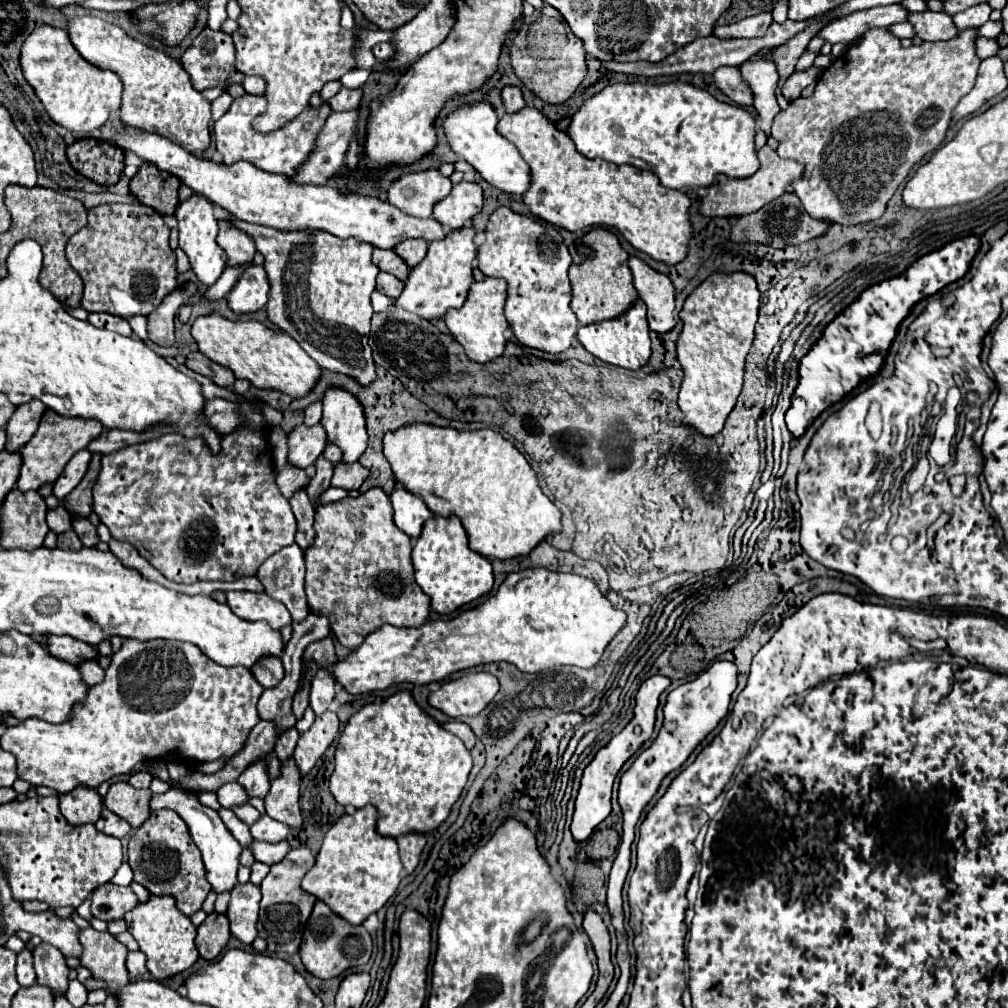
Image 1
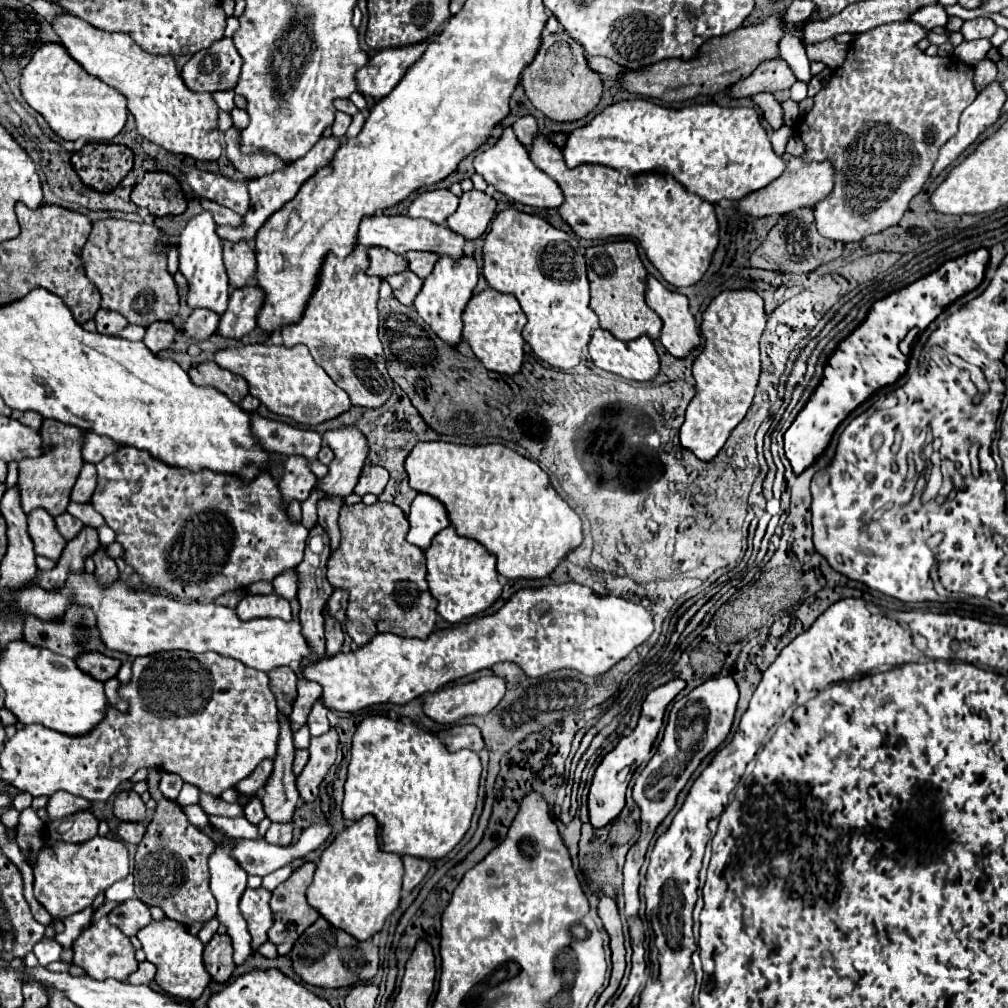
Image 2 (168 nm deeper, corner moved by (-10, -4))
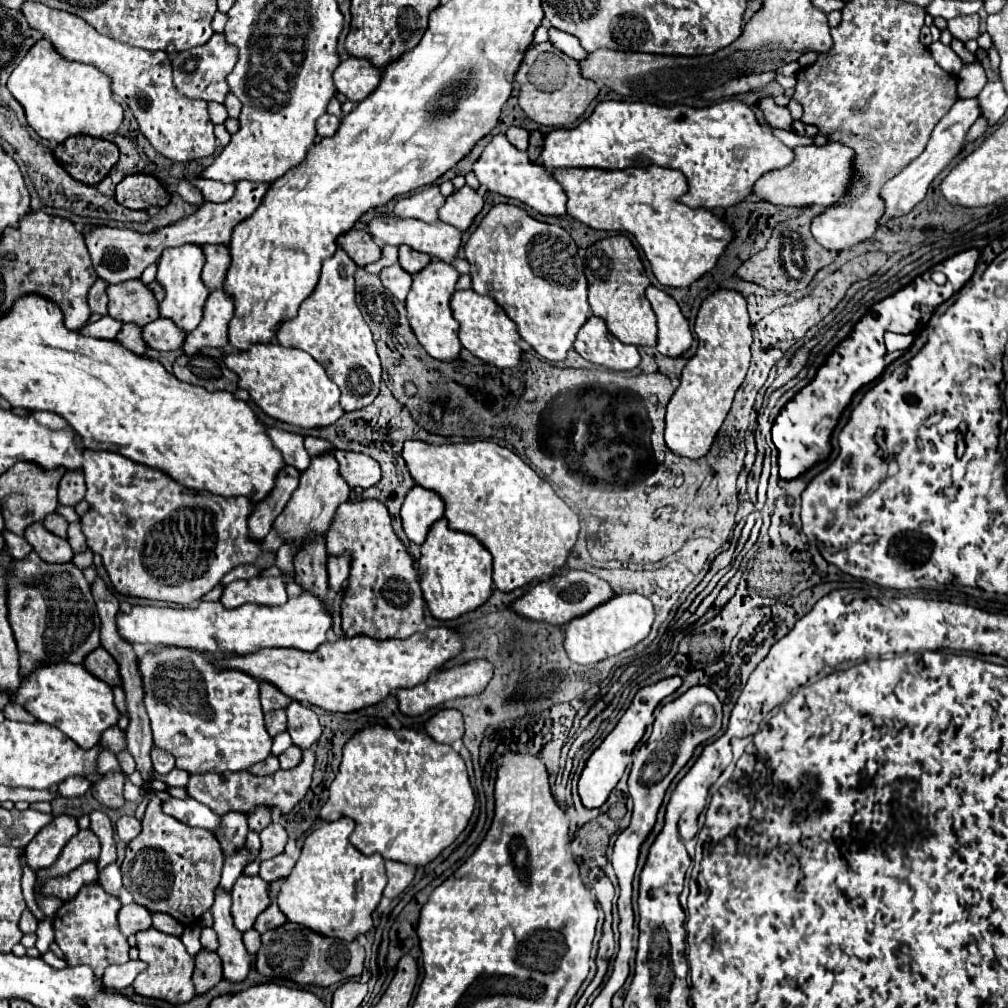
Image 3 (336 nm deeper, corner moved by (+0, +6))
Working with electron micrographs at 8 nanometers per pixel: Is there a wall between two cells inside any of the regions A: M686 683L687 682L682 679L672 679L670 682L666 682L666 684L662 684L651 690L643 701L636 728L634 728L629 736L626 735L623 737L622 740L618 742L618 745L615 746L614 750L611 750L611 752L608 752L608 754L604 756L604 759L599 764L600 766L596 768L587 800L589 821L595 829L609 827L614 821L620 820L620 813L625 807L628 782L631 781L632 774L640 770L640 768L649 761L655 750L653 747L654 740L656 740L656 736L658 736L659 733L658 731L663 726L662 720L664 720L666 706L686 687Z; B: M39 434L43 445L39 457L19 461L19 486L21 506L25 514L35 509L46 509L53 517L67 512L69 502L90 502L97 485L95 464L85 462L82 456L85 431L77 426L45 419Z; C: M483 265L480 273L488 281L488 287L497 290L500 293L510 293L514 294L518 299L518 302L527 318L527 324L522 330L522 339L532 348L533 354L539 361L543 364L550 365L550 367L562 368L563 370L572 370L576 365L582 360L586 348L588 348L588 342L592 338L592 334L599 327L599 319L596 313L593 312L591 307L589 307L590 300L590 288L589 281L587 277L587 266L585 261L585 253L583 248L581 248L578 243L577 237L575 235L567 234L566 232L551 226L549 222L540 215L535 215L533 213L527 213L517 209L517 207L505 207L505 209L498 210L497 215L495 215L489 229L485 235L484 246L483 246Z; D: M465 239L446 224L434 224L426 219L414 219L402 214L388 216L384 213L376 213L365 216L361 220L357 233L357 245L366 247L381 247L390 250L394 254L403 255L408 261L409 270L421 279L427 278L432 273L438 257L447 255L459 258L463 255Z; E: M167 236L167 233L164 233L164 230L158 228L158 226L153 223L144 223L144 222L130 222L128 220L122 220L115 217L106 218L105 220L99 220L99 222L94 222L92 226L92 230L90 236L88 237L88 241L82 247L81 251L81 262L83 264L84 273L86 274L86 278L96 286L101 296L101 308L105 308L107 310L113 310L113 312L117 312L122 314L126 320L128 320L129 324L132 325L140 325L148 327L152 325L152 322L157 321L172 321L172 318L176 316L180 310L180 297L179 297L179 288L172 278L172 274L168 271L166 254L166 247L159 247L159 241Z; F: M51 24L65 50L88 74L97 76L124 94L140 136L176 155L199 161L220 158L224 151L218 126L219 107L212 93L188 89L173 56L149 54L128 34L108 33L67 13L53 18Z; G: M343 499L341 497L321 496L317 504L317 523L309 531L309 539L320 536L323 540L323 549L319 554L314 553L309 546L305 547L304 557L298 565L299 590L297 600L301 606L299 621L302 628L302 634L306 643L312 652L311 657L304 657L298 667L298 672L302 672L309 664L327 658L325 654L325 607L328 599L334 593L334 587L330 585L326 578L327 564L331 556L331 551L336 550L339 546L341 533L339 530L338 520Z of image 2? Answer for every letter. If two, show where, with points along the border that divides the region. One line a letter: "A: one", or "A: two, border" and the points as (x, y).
A: one
B: two, border (85, 462), (71, 487), (70, 500)
C: one
D: two, border (403, 255), (409, 250), (416, 249), (435, 252), (439, 256)
E: one
F: one
G: two, border (317, 522), (327, 534), (331, 550)

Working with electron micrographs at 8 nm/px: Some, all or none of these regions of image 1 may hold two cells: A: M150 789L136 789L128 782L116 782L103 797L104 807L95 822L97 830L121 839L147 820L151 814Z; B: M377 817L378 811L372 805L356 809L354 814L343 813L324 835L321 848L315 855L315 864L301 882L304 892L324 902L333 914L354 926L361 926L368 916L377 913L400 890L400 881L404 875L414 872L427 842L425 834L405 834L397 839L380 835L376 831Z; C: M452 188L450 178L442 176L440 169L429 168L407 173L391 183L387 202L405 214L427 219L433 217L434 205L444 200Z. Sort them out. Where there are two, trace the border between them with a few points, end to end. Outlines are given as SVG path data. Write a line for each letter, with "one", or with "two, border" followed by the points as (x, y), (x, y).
A: two, border (104, 807), (119, 815), (133, 829)
B: two, border (397, 839), (398, 856), (404, 874)
C: one

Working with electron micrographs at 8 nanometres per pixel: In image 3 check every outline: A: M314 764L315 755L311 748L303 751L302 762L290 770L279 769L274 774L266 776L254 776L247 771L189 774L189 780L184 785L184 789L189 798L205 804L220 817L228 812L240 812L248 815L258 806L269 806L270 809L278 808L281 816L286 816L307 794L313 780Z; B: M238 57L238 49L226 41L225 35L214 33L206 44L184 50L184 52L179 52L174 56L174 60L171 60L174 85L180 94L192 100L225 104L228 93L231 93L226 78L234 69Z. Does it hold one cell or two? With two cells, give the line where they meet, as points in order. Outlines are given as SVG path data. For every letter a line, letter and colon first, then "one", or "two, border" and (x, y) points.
A: one
B: one

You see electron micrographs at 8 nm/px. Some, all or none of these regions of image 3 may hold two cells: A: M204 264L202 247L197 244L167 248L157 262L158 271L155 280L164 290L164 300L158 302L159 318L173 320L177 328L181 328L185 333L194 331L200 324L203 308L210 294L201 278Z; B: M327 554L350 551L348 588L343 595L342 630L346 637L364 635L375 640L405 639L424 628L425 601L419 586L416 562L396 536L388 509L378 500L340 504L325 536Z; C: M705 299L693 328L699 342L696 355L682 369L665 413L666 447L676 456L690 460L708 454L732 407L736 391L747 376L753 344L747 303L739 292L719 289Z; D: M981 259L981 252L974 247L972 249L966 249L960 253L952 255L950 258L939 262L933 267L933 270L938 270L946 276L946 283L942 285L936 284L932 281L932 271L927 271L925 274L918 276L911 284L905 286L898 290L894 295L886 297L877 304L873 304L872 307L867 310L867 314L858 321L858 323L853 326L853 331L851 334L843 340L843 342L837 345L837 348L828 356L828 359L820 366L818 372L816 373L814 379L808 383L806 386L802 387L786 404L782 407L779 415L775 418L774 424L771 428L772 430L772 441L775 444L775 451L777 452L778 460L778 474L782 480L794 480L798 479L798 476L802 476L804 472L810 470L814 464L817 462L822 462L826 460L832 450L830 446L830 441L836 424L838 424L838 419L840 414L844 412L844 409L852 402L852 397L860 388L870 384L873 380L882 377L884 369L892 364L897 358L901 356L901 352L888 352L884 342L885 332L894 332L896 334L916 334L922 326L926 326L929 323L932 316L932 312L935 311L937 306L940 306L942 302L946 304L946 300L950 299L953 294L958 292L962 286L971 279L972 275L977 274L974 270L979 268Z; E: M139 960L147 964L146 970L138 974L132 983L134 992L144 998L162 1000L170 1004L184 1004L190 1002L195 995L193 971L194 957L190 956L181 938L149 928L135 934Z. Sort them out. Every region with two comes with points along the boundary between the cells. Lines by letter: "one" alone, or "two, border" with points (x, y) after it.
A: one
B: one
C: one
D: one
E: one

